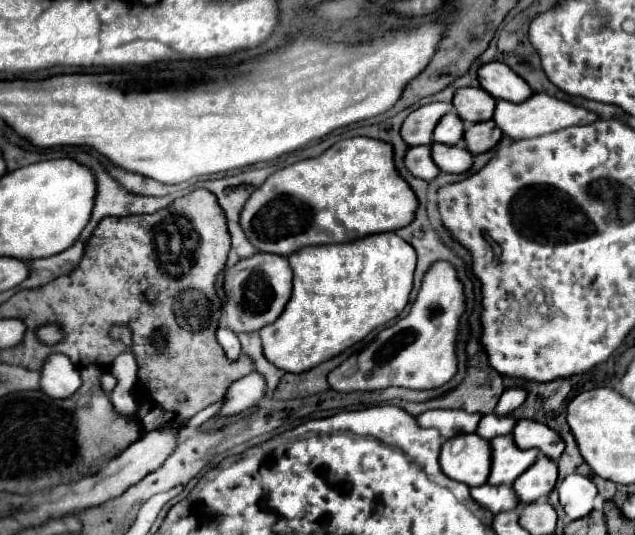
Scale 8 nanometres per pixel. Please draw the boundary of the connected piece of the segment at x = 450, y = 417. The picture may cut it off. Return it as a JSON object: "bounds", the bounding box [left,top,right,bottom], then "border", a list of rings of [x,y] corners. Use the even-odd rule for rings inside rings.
{"bounds":[417,408,483,440],"border":[[[437,408],[419,414],[417,422],[423,428],[437,428],[441,436],[447,440],[451,436],[457,436],[459,432],[475,432],[481,418],[483,418],[481,412],[467,412],[463,408],[459,410]]]}

